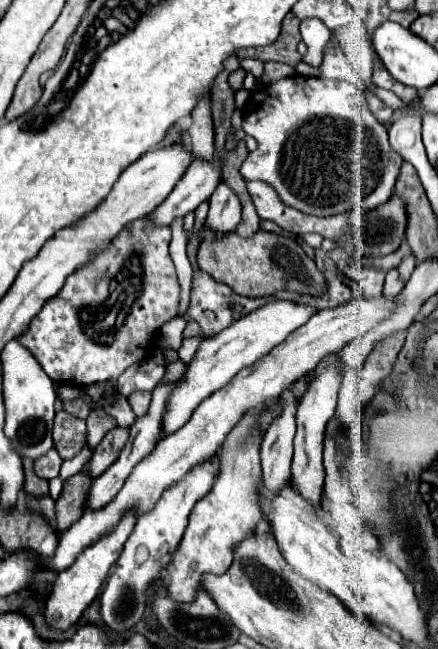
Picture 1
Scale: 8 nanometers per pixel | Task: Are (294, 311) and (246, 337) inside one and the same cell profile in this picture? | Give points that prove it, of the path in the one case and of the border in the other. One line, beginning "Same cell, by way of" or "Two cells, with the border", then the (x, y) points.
Same cell, by way of (269, 325)

